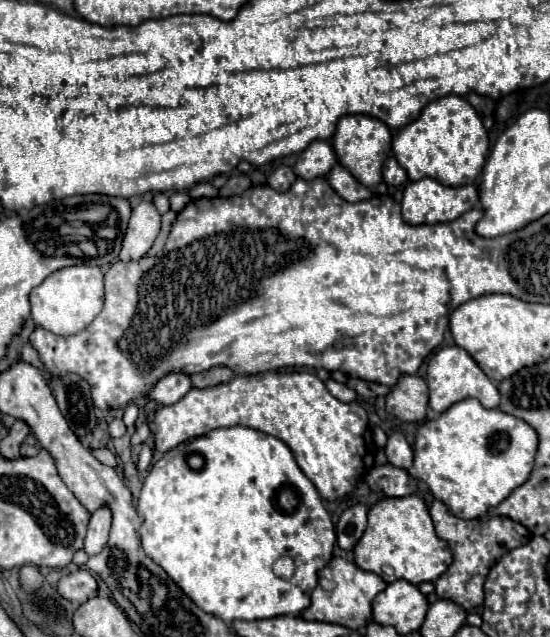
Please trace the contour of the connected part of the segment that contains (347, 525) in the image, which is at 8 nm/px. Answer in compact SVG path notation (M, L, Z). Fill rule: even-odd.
M363 503L345 509L335 527L341 549L351 549L361 539L365 527L367 527L367 507Z

